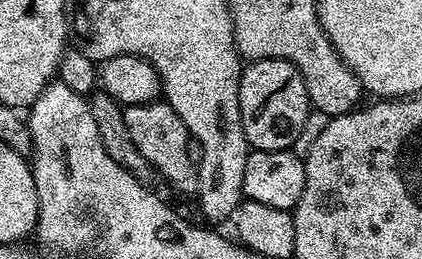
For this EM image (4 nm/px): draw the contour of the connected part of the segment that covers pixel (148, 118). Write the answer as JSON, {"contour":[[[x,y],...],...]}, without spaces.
{"contour":[[[162,98],[151,100],[148,104],[127,104],[123,107],[122,113],[124,114],[124,126],[128,126],[130,140],[136,142],[136,150],[140,150],[144,158],[148,158],[155,173],[159,177],[163,176],[176,191],[193,197],[198,191],[198,166],[192,162],[192,158],[188,158],[188,144],[192,137],[190,131],[184,126],[180,114],[176,114],[176,110],[172,110],[172,106]]]}

